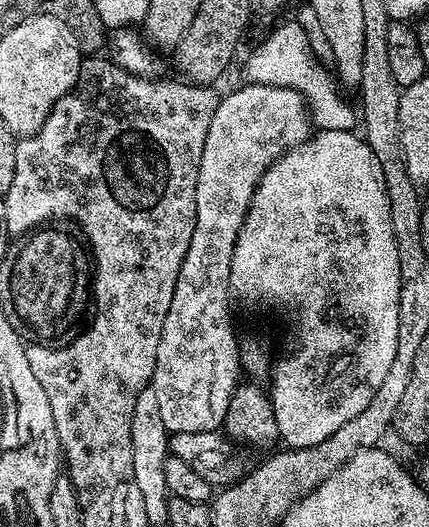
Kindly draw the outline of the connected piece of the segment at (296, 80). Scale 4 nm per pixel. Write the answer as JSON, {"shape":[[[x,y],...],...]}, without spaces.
{"shape":[[[284,23],[256,52],[244,71],[244,79],[258,85],[274,85],[282,89],[294,89],[304,96],[310,119],[322,131],[356,131],[358,111],[340,96],[341,88],[333,72],[320,64],[316,51],[312,48],[312,39],[300,23]]]}

